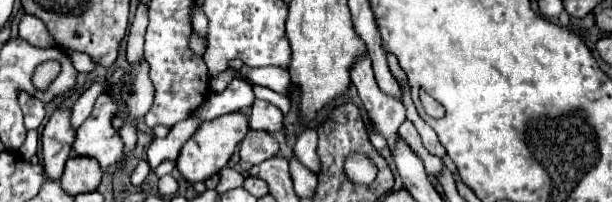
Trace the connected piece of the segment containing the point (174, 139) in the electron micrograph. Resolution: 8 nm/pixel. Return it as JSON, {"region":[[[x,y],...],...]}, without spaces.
{"region":[[[190,116],[182,122],[178,122],[176,126],[170,128],[170,134],[166,138],[156,138],[150,146],[148,146],[148,162],[150,162],[150,168],[154,170],[162,160],[176,160],[184,142],[198,130],[200,126],[200,118],[196,116]]]}

